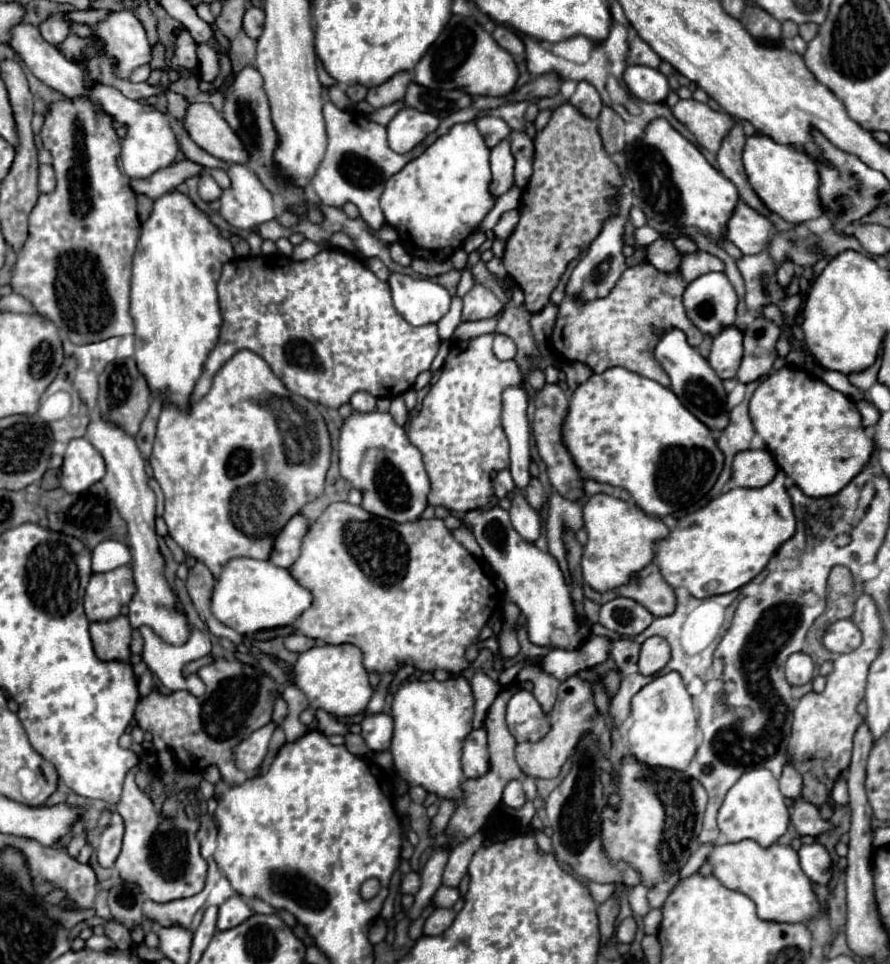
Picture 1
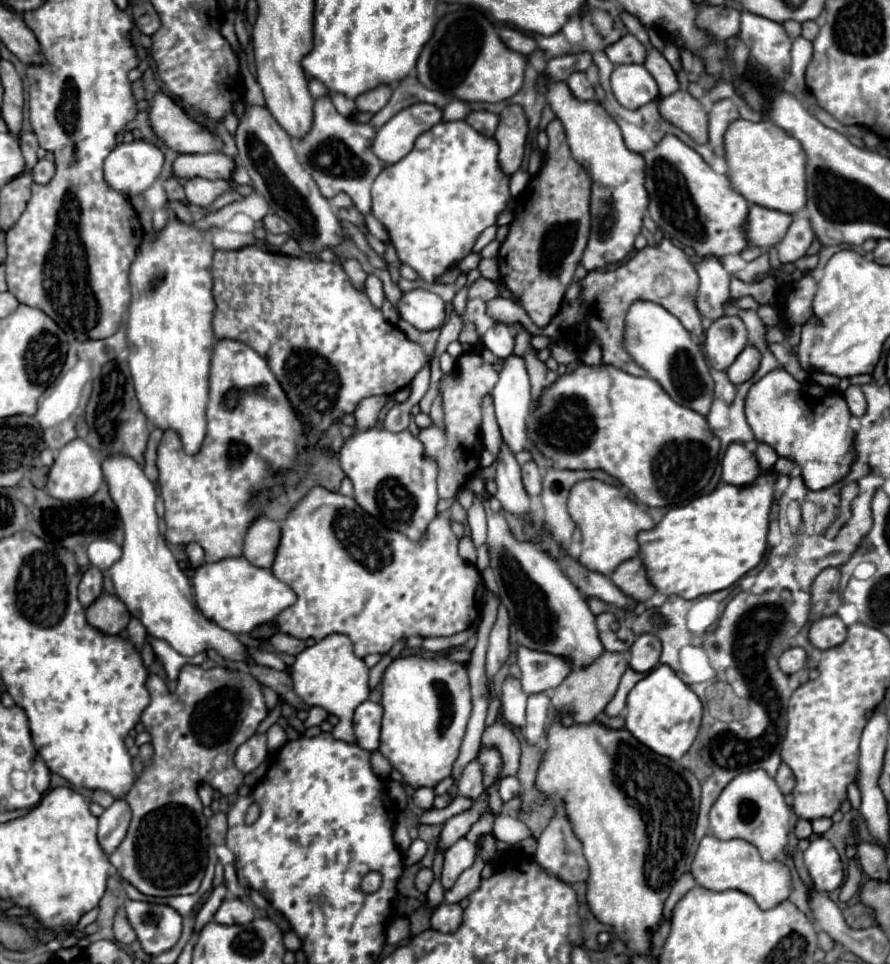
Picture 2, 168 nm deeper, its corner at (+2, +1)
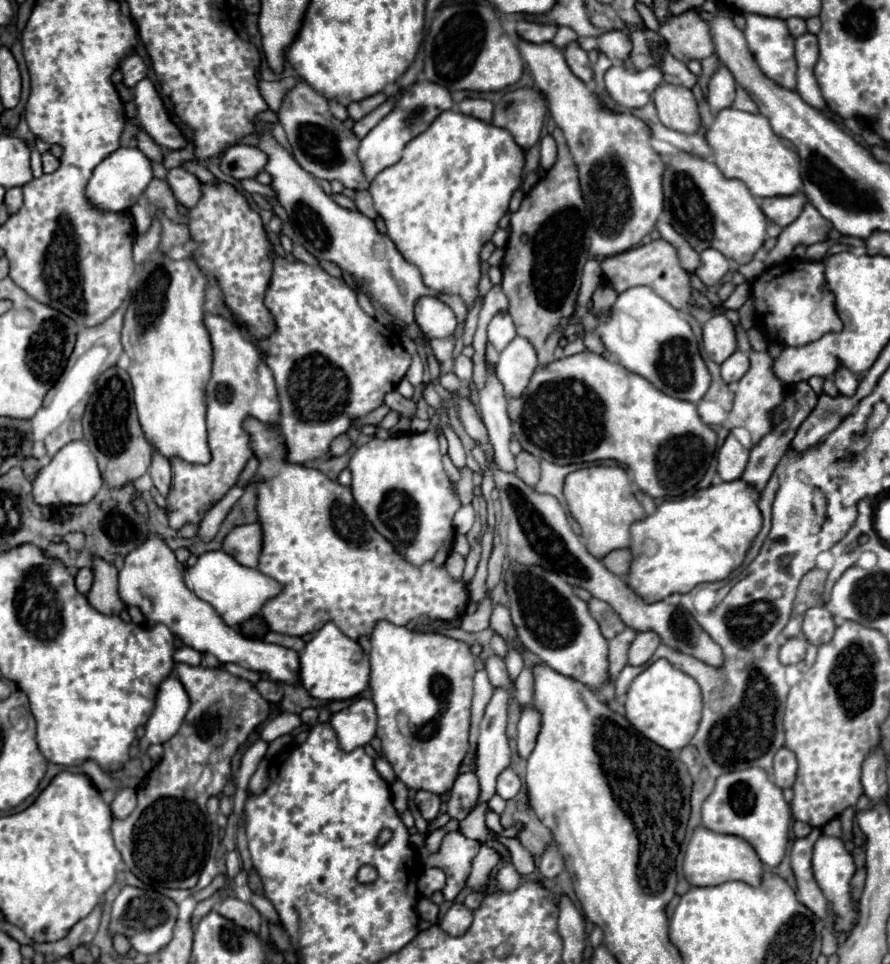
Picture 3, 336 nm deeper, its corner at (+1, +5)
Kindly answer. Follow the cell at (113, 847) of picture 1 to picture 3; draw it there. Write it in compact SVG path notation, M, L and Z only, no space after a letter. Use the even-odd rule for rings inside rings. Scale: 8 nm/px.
M124 788L122 792L118 792L118 796L110 804L110 808L112 808L112 814L116 818L126 818L136 808L136 790Z

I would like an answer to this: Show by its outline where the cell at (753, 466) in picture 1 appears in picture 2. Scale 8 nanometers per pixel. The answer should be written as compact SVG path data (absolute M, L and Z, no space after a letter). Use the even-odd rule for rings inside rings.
M739 442L727 448L723 458L723 476L721 476L725 484L733 484L733 486L751 484L751 480L755 480L759 474L761 474L761 468L753 452L749 452Z

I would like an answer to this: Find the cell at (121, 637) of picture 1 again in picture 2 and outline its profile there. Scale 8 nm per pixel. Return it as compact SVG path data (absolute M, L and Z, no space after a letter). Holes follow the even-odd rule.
M111 594L99 596L89 608L87 608L87 622L97 628L103 634L119 634L127 628L131 620L131 614L127 612L127 606Z

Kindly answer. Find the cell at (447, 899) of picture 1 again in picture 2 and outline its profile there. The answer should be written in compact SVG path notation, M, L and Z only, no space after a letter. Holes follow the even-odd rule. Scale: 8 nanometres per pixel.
M479 858L475 860L475 864L471 868L467 868L459 878L457 882L453 884L451 890L445 892L445 902L459 902L463 900L465 896L469 896L471 892L477 890L479 886L479 880L481 880L481 868L485 866L485 862L481 862Z

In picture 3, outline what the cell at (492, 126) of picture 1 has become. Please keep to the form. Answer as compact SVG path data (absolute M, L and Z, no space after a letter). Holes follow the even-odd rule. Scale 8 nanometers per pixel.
M464 98L460 104L458 104L458 110L462 114L468 114L468 116L474 116L478 120L484 120L484 122L490 122L492 120L492 102L490 100L484 100L484 98Z

